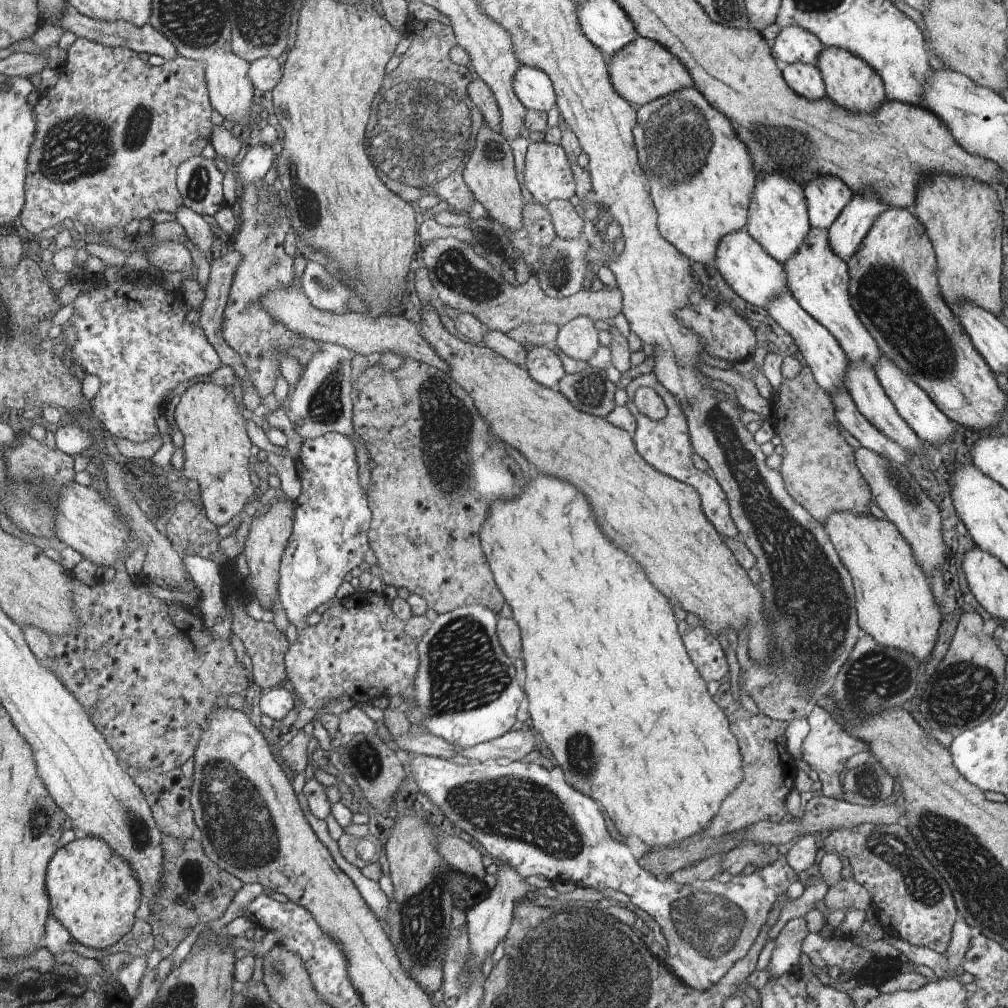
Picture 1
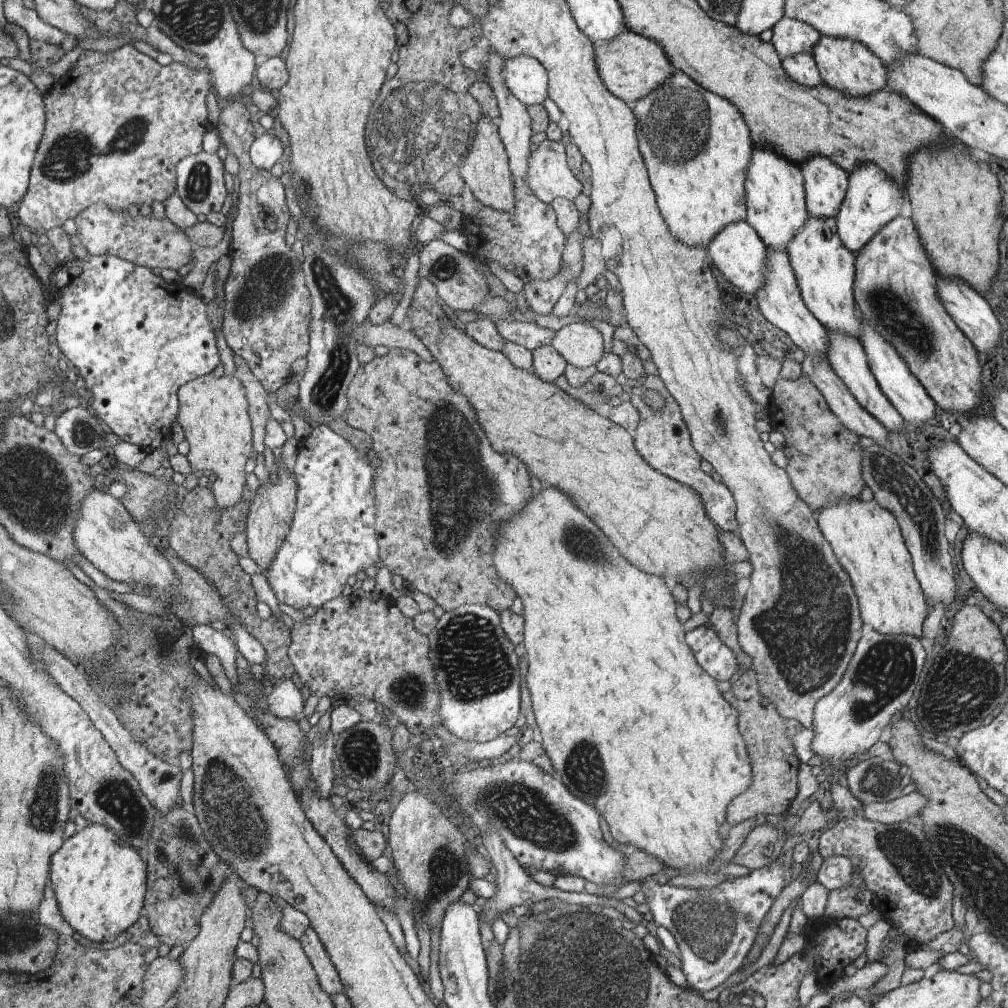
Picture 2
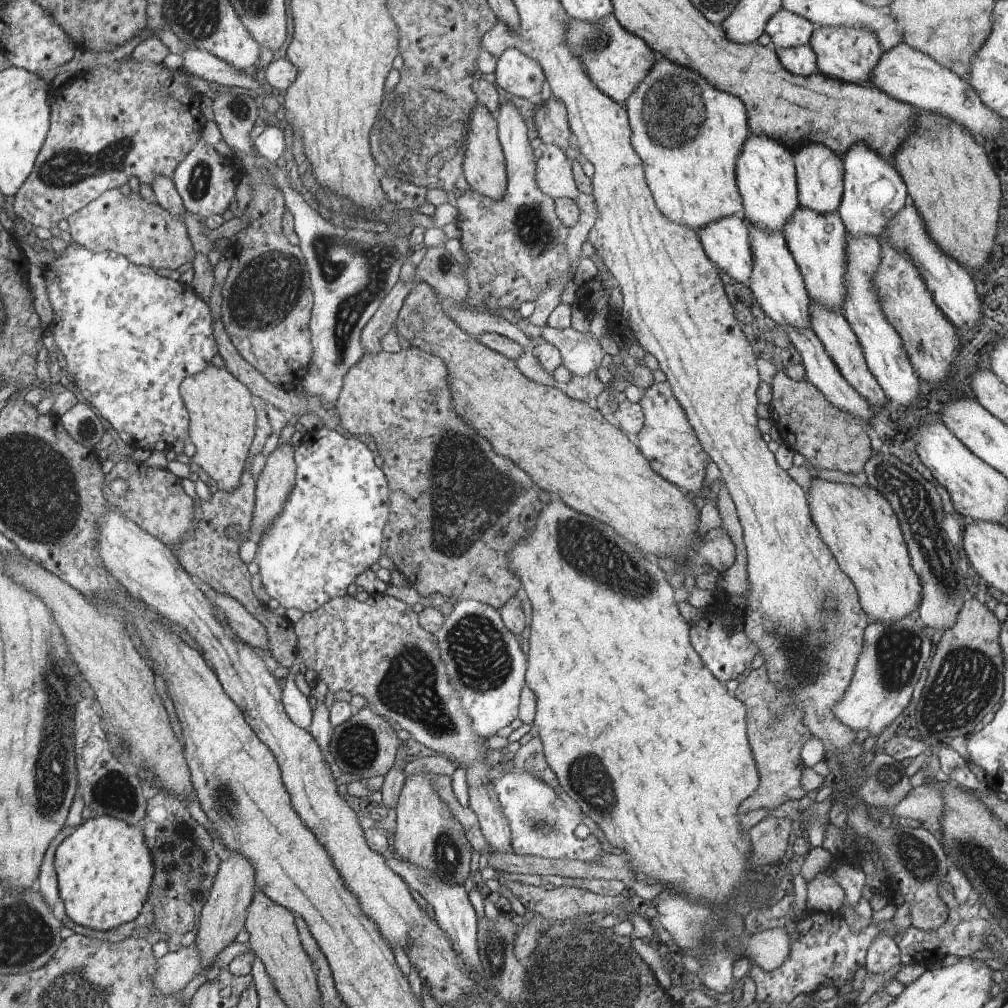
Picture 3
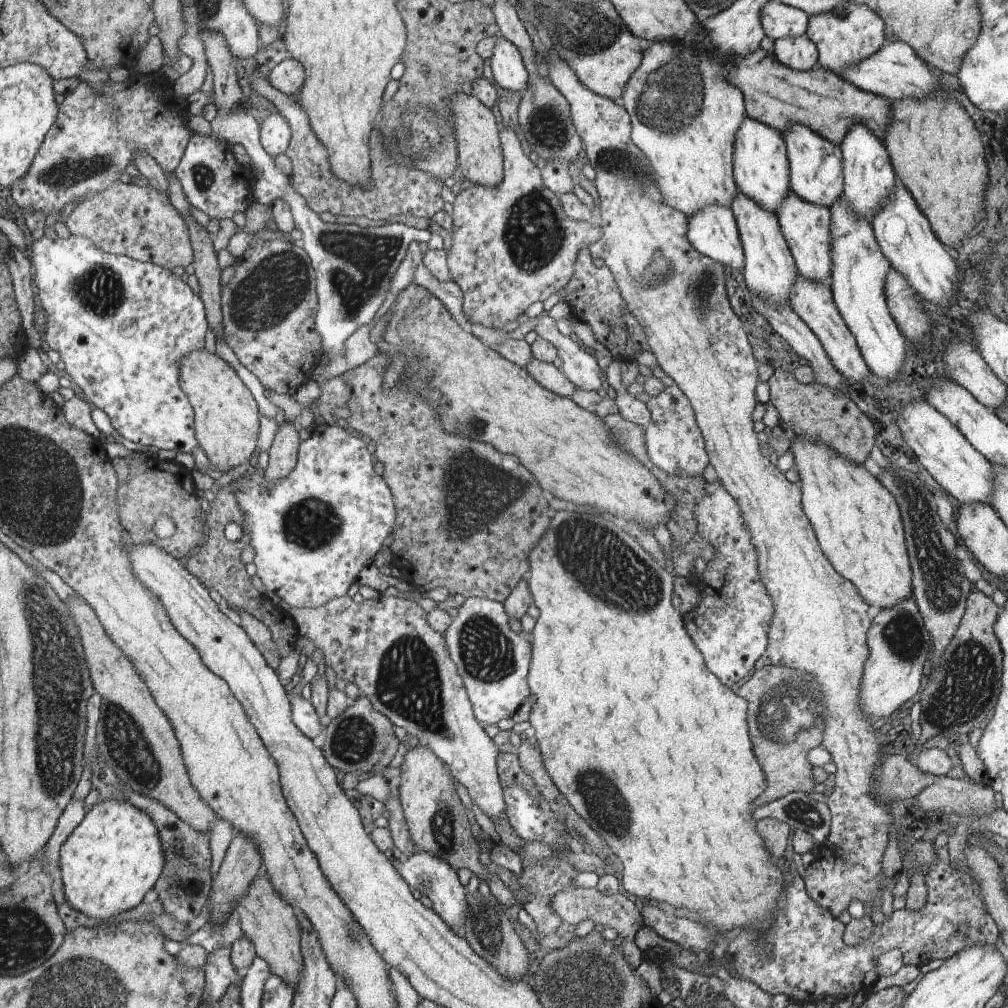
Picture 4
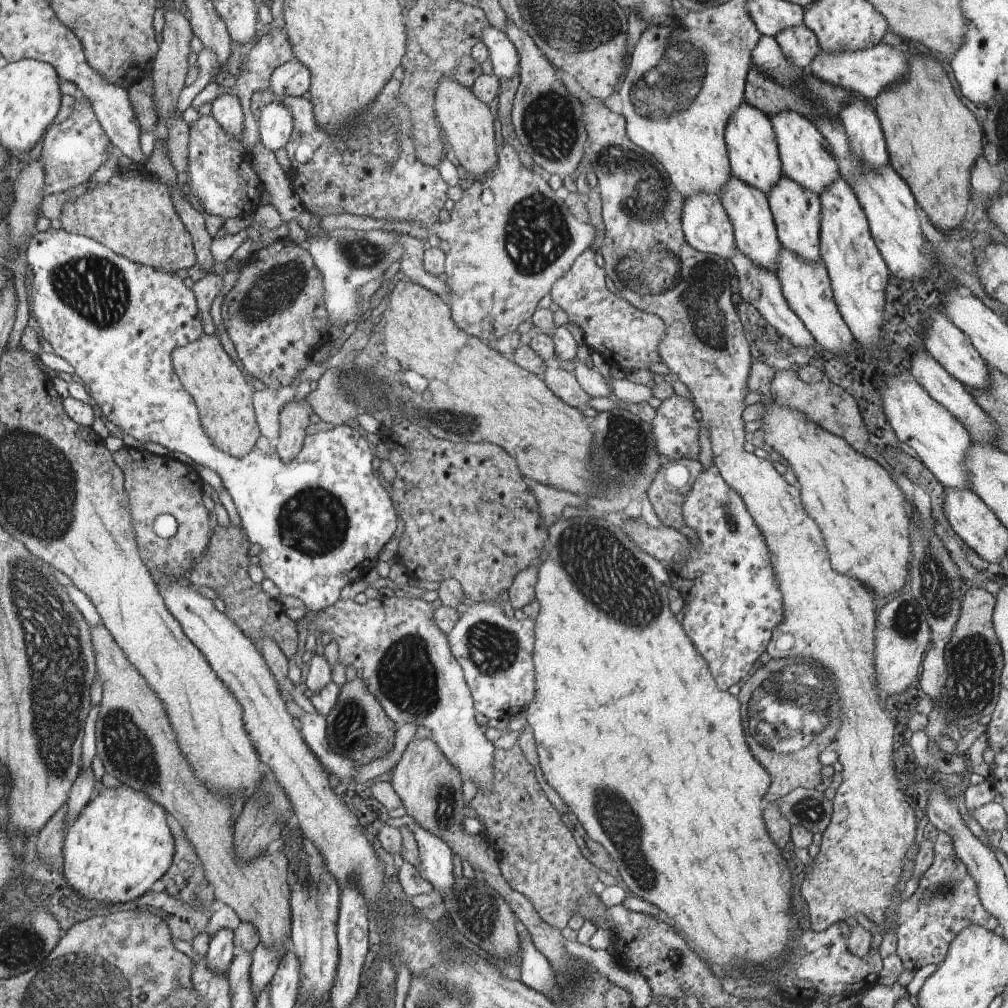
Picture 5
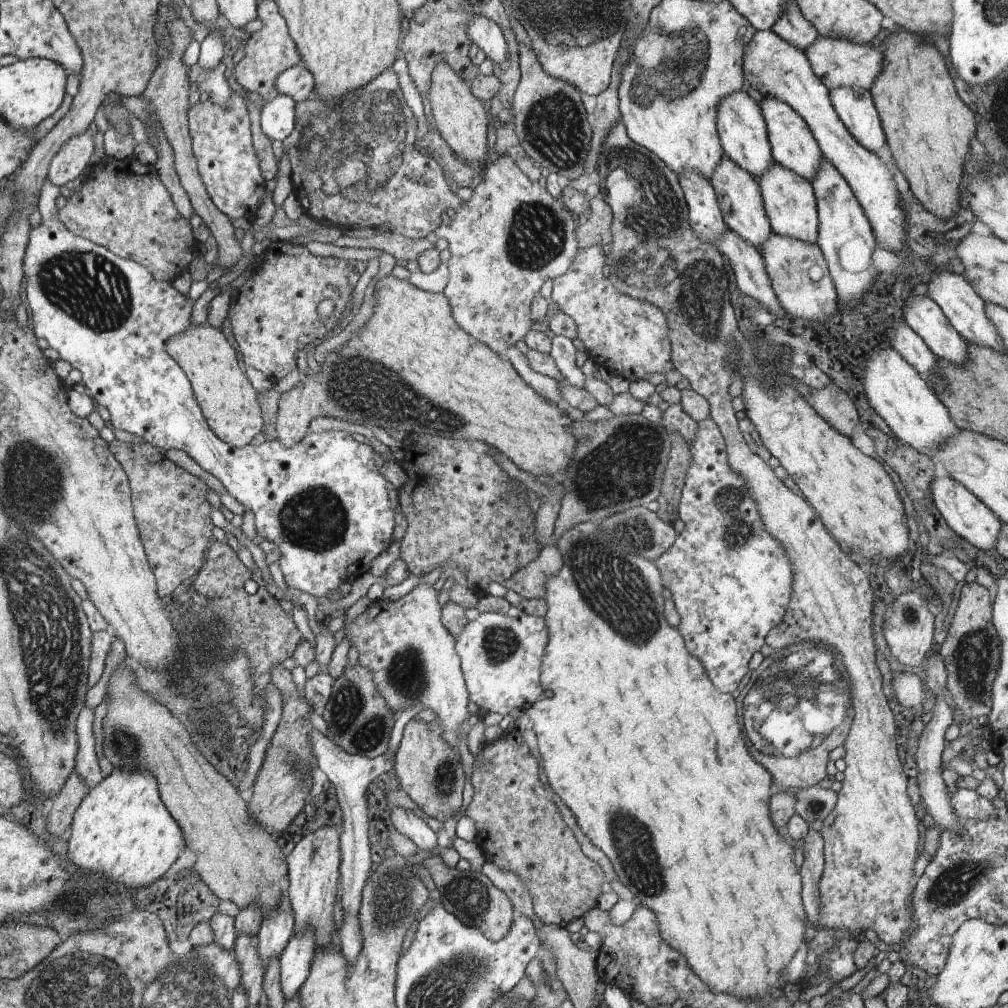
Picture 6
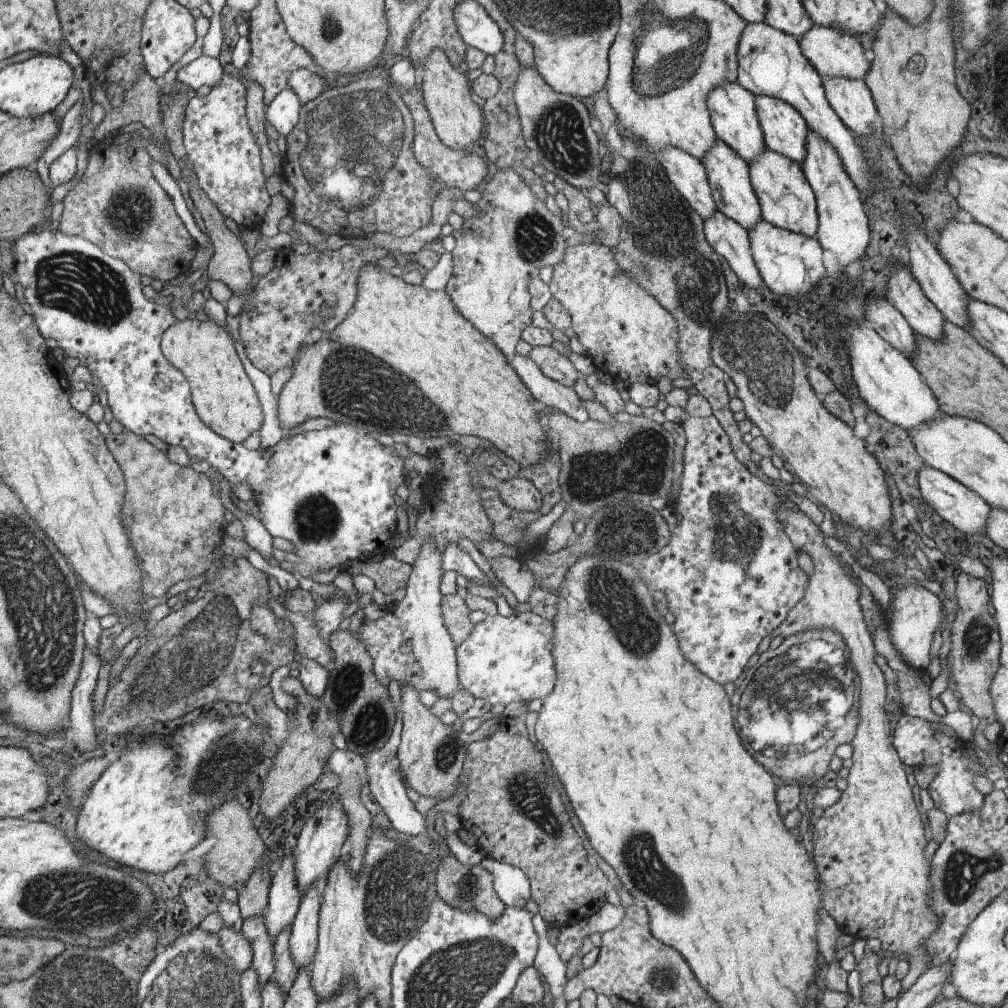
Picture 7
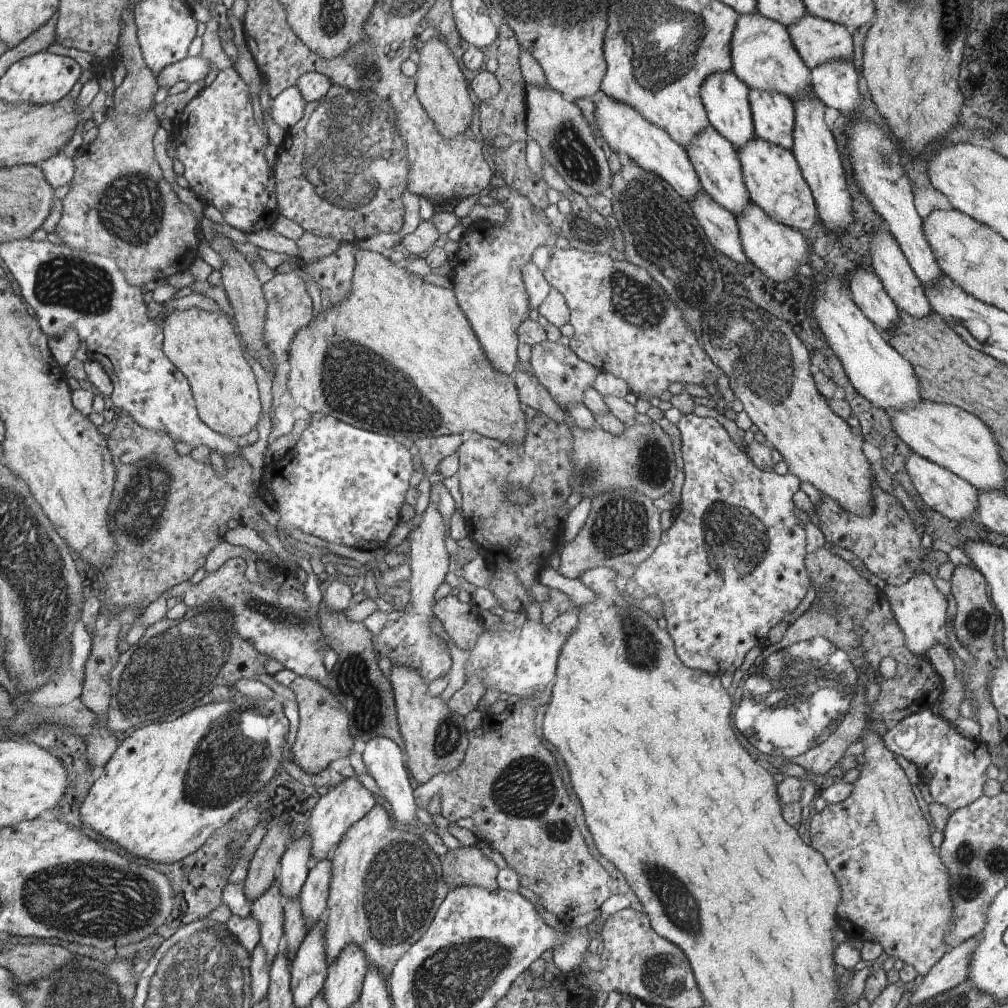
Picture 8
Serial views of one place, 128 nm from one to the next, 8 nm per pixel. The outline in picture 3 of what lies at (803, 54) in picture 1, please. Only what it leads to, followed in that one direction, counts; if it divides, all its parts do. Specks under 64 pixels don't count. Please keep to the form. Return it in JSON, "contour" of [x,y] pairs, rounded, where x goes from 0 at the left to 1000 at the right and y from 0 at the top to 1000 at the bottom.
{"contour":[[[778,8],[761,24],[761,34],[766,45],[772,48],[788,48],[803,42],[808,25],[798,17]]]}

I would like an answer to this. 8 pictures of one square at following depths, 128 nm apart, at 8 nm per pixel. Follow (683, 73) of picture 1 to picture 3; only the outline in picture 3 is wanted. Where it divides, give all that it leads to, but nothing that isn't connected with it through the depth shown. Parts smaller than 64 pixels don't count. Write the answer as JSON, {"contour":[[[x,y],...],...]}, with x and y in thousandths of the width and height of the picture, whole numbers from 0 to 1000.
{"contour":[[[608,14],[601,16],[594,27],[566,17],[563,17],[563,21],[563,46],[578,60],[578,66],[582,68],[587,83],[607,99],[619,102],[650,65],[651,52],[638,37],[624,33]]]}

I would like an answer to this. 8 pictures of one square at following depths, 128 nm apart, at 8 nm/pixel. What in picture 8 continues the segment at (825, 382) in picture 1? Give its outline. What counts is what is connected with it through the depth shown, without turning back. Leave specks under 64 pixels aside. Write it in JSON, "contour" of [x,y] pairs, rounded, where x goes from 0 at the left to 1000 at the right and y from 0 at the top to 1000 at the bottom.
{"contour":[[[702,125],[692,135],[689,135],[683,145],[678,146],[682,148],[683,155],[686,156],[687,163],[689,164],[690,171],[693,172],[697,188],[706,194],[706,198],[717,203],[732,216],[732,212],[740,209],[746,198],[737,176],[736,161],[733,159],[733,152],[729,144],[721,136],[710,131],[709,127]]]}

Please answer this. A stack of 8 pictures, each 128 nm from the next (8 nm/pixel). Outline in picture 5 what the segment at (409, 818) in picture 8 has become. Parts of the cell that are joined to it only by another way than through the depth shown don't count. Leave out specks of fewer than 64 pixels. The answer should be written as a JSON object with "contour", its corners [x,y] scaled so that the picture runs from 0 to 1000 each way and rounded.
{"contour":[[[406,819],[415,837],[417,853],[416,868],[421,869],[438,888],[446,886],[450,877],[448,843],[442,834],[433,827],[421,823],[419,819]]]}

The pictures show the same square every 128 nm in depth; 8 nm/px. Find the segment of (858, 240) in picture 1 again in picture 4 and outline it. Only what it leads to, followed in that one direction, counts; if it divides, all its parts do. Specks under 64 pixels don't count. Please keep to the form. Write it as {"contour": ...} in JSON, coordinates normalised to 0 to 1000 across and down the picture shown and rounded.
{"contour":[[[847,123],[841,127],[837,139],[834,143],[836,155],[836,192],[843,202],[843,208],[865,220],[869,210],[873,210],[877,198],[887,190],[889,187],[890,175],[885,165],[883,154],[879,149],[876,139],[869,133],[863,131],[857,123]]]}

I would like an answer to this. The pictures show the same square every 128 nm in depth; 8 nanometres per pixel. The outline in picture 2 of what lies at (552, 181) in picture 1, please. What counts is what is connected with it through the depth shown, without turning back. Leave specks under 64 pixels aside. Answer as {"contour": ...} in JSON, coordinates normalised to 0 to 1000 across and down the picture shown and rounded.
{"contour":[[[543,137],[524,157],[524,185],[542,202],[554,195],[569,198],[579,188],[563,166],[560,147]]]}

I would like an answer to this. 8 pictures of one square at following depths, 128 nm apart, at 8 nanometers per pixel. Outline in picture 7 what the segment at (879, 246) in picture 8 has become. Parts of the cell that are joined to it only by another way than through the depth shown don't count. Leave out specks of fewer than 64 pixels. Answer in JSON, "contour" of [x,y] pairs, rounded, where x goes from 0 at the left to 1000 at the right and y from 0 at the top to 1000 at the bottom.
{"contour":[[[891,257],[883,262],[883,267],[879,296],[897,313],[908,331],[925,338],[933,338],[937,334],[938,319],[935,310],[916,292],[903,268]]]}

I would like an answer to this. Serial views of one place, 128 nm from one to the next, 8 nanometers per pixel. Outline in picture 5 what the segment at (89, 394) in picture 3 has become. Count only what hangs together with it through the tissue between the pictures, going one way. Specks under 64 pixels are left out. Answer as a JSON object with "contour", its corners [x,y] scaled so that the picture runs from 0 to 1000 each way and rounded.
{"contour":[[[53,225],[48,226],[46,229],[38,229],[32,234],[26,248],[26,258],[29,264],[28,293],[32,295],[32,312],[38,319],[38,325],[40,324],[40,327],[42,327],[43,337],[50,340],[56,353],[63,355],[73,365],[73,369],[75,369],[74,375],[89,390],[90,399],[95,400],[99,404],[103,415],[106,414],[111,421],[115,421],[119,428],[123,431],[129,431],[129,433],[132,433],[140,439],[155,438],[155,440],[167,444],[170,449],[181,448],[187,454],[190,454],[192,459],[198,460],[203,464],[208,464],[208,466],[212,466],[218,472],[238,511],[240,517],[239,524],[242,524],[244,527],[245,534],[249,540],[256,540],[260,544],[260,547],[256,551],[256,554],[258,554],[258,565],[262,567],[263,573],[270,575],[276,582],[277,589],[300,595],[302,601],[308,607],[317,606],[335,597],[335,593],[338,593],[337,587],[339,587],[339,583],[345,577],[349,577],[349,573],[353,575],[355,567],[365,565],[366,568],[373,563],[375,560],[375,550],[377,550],[379,542],[389,534],[389,530],[395,524],[393,522],[395,520],[395,512],[391,508],[391,502],[387,498],[385,488],[379,484],[379,480],[371,472],[371,464],[369,464],[369,454],[371,452],[367,448],[365,437],[361,437],[355,427],[351,429],[349,424],[345,422],[332,422],[330,427],[316,428],[312,432],[306,432],[299,447],[290,458],[282,457],[280,453],[276,452],[274,446],[267,450],[256,444],[250,444],[244,452],[238,453],[230,452],[226,448],[220,448],[218,444],[214,444],[209,431],[202,425],[193,395],[189,390],[185,389],[185,385],[181,383],[181,379],[179,379],[173,367],[171,359],[173,345],[182,344],[187,340],[198,336],[198,333],[200,333],[200,315],[198,315],[196,306],[194,306],[194,296],[192,296],[190,288],[181,282],[181,277],[176,271],[159,270],[159,267],[131,260],[127,258],[127,255],[115,252],[106,243],[99,242],[98,239],[93,238],[91,235],[68,231],[62,226],[55,227]]]}

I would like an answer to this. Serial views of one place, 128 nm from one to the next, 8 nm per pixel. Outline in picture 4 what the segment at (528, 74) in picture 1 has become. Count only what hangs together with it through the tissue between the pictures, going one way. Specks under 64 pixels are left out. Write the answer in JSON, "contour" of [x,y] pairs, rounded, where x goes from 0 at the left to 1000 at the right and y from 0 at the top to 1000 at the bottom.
{"contour":[[[495,33],[491,39],[494,42],[491,46],[491,54],[488,55],[486,60],[489,71],[489,80],[497,88],[504,88],[518,92],[520,87],[524,85],[524,70],[522,69],[518,54],[516,54],[512,45],[509,42],[506,42],[506,40],[500,38],[497,33]]]}

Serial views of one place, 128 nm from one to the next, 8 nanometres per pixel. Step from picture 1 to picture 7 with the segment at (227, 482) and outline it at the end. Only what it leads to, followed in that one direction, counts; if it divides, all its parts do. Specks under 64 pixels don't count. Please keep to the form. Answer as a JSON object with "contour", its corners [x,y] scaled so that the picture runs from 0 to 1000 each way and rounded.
{"contour":[[[192,313],[176,318],[163,333],[167,358],[190,377],[189,395],[202,422],[230,439],[242,439],[260,423],[260,405],[248,375],[240,365],[230,335],[212,318],[198,319]]]}

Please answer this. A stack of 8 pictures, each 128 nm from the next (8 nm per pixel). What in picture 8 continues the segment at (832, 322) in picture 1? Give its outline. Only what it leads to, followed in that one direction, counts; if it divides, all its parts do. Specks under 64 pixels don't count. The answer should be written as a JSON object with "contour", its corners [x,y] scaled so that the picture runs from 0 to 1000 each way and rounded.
{"contour":[[[754,136],[746,137],[745,141],[732,148],[732,152],[736,161],[737,176],[748,202],[752,202],[767,219],[782,222],[784,226],[804,228],[810,220],[812,209],[804,186],[796,175],[789,152]]]}

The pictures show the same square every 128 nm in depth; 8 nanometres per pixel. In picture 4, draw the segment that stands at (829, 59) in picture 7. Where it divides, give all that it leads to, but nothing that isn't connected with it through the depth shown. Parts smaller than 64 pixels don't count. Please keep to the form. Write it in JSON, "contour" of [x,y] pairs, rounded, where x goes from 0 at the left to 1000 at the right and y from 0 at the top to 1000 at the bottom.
{"contour":[[[897,41],[878,42],[871,52],[867,52],[859,60],[853,60],[853,63],[837,67],[833,75],[843,83],[848,83],[849,87],[875,95],[884,101],[893,97],[905,97],[905,95],[917,97],[932,87],[932,72],[917,62]]]}

